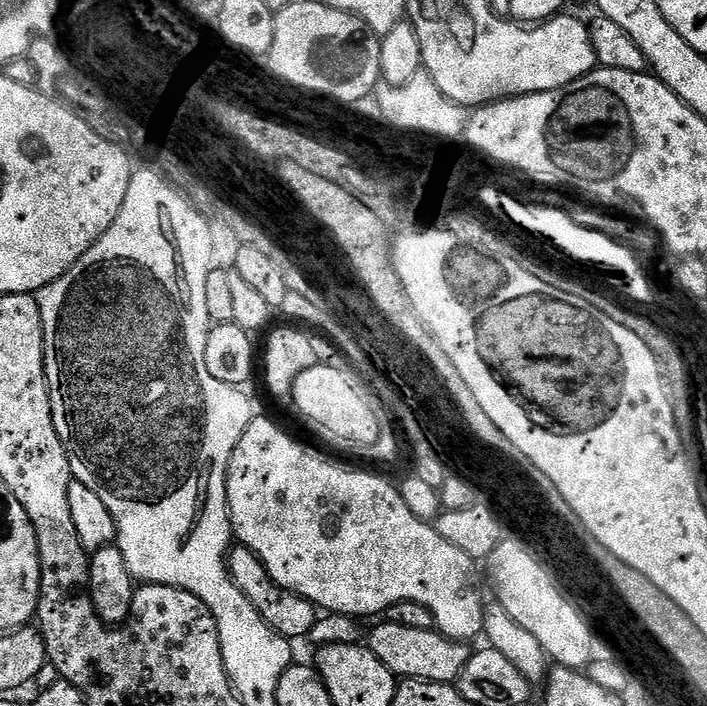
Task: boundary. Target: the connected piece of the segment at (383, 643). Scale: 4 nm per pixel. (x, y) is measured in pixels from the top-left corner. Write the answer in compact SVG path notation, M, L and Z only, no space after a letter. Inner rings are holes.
M381 622L366 636L366 647L373 652L397 678L404 680L429 680L435 684L452 684L459 681L470 655L465 641L451 640L438 630L414 630L414 626L398 626Z

